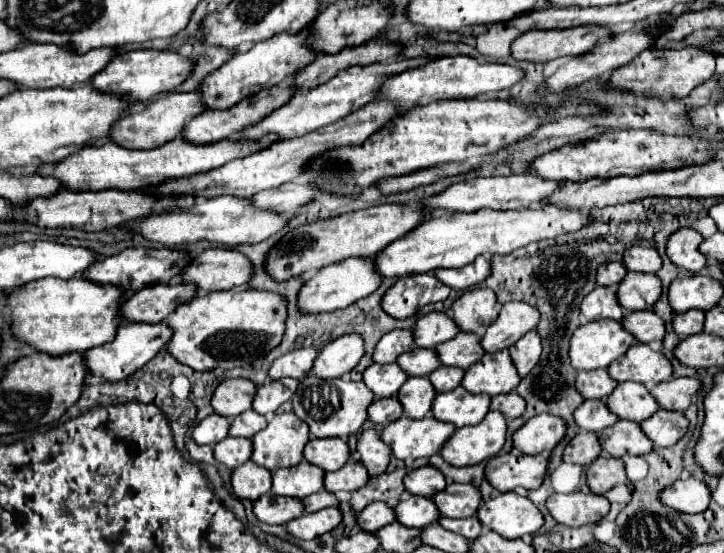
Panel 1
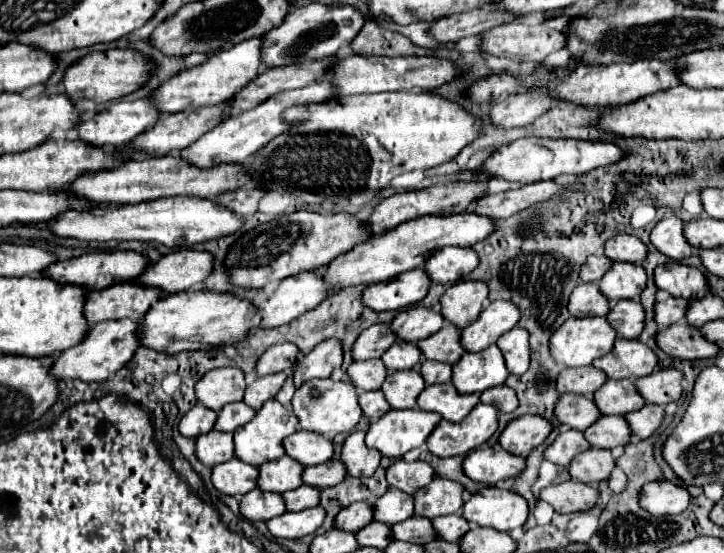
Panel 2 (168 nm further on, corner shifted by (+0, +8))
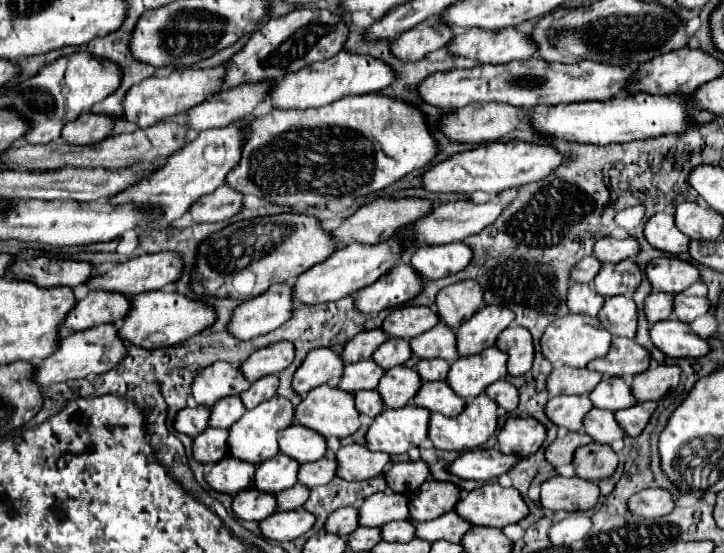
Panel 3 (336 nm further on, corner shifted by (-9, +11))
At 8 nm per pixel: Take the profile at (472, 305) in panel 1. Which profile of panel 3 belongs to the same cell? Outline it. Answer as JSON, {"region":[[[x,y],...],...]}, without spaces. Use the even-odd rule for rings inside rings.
{"region":[[[464,280],[458,284],[450,284],[436,294],[436,308],[438,318],[452,330],[460,326],[462,320],[476,314],[478,308],[484,304],[482,300],[484,290],[474,280]]]}

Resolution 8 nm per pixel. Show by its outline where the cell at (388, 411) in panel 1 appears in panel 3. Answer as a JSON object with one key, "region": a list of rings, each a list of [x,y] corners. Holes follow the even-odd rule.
{"region":[[[376,390],[354,392],[354,400],[356,400],[356,410],[370,418],[378,416],[384,410],[384,402],[380,400],[380,394]]]}

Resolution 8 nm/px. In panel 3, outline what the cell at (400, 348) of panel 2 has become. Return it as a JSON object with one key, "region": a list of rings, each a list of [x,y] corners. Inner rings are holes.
{"region":[[[388,338],[384,344],[378,346],[378,350],[372,354],[372,360],[380,364],[380,368],[388,370],[392,366],[404,364],[412,356],[408,342],[402,338]]]}

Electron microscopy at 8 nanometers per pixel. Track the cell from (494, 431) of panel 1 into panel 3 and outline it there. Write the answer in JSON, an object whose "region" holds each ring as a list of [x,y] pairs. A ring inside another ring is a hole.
{"region":[[[480,394],[472,402],[466,404],[466,408],[460,412],[460,416],[448,418],[448,416],[440,416],[440,414],[432,414],[430,424],[428,424],[428,438],[440,450],[464,452],[464,450],[472,450],[476,446],[482,446],[496,430],[496,422],[498,422],[496,408],[498,406],[492,398],[488,398],[486,394]]]}

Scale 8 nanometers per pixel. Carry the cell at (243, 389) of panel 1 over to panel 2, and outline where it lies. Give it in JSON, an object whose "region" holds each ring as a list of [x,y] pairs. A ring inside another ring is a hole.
{"region":[[[223,367],[217,371],[209,371],[195,385],[197,399],[213,411],[221,411],[221,407],[227,403],[241,401],[243,393],[245,393],[245,375],[237,367]]]}

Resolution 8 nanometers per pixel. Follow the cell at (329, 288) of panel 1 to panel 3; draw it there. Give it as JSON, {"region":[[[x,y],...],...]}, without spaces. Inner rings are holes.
{"region":[[[274,284],[264,294],[238,304],[226,324],[226,332],[238,340],[268,334],[288,320],[292,306],[292,286]]]}

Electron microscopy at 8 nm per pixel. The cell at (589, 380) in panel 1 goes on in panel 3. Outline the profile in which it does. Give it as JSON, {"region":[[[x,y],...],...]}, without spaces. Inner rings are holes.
{"region":[[[558,366],[550,372],[546,380],[546,390],[550,396],[560,394],[588,394],[602,380],[600,372],[590,372],[588,368]]]}

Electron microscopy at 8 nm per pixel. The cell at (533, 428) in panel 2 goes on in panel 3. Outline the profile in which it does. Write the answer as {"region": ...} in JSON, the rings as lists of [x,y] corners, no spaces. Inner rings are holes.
{"region":[[[512,416],[506,420],[502,430],[498,432],[498,446],[504,454],[530,456],[534,454],[546,438],[546,430],[534,418],[518,418]]]}

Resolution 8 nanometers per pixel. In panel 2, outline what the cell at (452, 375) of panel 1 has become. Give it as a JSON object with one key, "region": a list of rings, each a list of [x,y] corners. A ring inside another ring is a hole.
{"region":[[[425,361],[421,367],[421,375],[423,375],[427,385],[449,383],[451,371],[453,371],[453,367],[449,363],[439,363],[439,361]]]}

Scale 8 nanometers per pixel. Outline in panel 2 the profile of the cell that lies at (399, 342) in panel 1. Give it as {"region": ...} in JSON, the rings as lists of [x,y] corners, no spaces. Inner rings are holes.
{"region":[[[377,323],[375,327],[369,327],[359,335],[353,347],[353,359],[365,361],[365,359],[379,359],[393,343],[397,341],[395,333],[387,323]]]}

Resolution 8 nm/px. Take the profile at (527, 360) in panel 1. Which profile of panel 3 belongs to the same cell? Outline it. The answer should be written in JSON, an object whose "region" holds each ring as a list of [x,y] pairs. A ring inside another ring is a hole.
{"region":[[[508,326],[496,340],[496,346],[508,354],[508,374],[522,376],[532,368],[534,346],[526,328]]]}

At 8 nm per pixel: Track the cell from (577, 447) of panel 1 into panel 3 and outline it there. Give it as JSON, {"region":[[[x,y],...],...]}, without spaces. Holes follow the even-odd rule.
{"region":[[[568,432],[562,438],[556,438],[548,448],[546,448],[546,460],[558,468],[562,464],[570,464],[572,462],[572,452],[580,446],[580,444],[588,444],[592,442],[590,436],[586,436],[584,432]]]}

